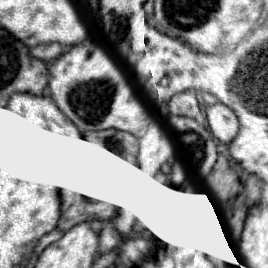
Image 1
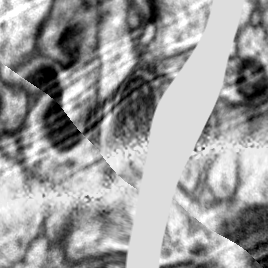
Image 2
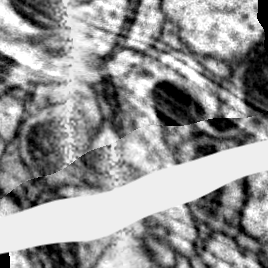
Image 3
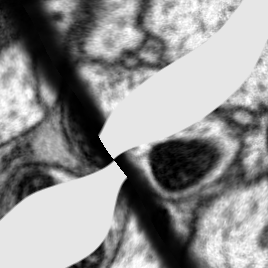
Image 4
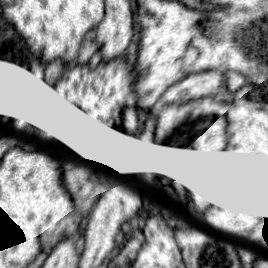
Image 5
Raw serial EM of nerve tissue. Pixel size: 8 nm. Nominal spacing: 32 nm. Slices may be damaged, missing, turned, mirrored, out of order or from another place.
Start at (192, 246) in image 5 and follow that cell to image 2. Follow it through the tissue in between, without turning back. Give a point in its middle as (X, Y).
(248, 79)

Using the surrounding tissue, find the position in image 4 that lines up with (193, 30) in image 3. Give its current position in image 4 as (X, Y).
(181, 48)

